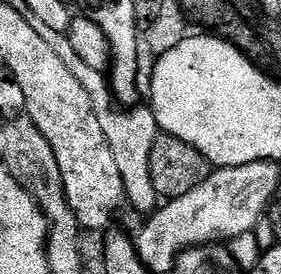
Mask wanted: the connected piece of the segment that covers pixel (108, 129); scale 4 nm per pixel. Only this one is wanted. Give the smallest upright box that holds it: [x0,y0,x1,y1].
[28,16,162,215]

